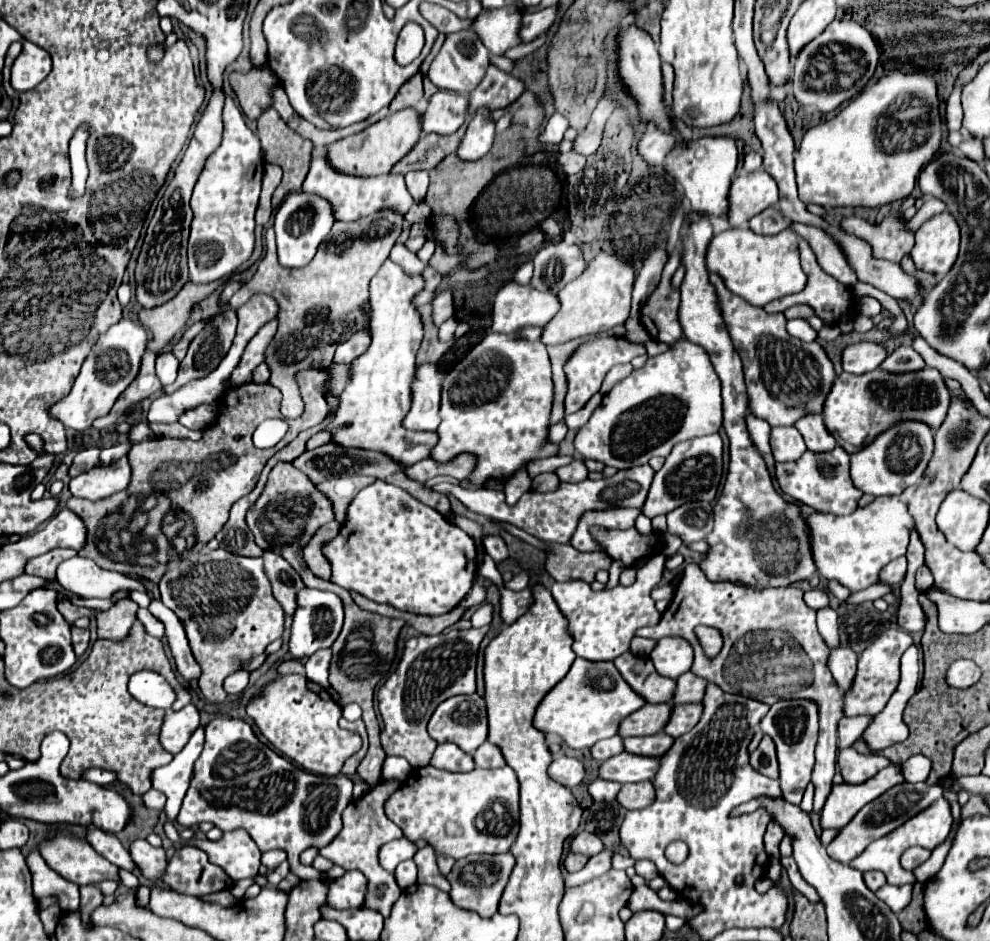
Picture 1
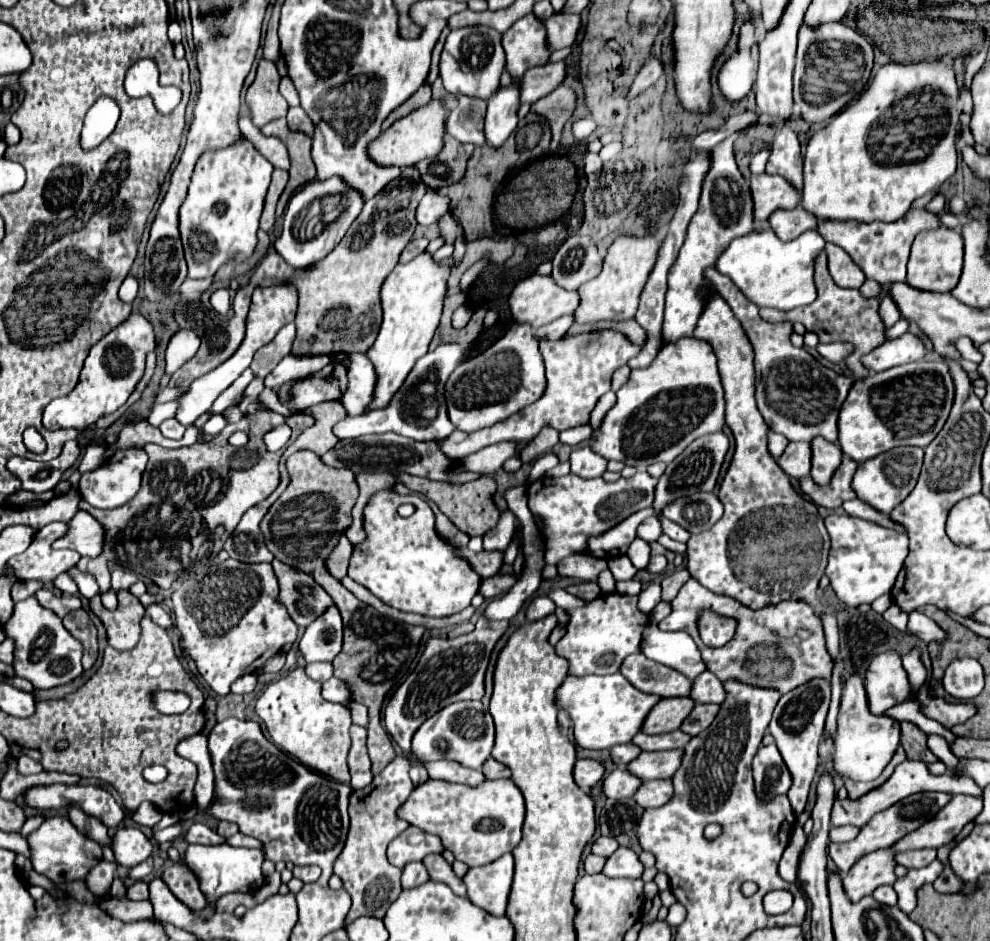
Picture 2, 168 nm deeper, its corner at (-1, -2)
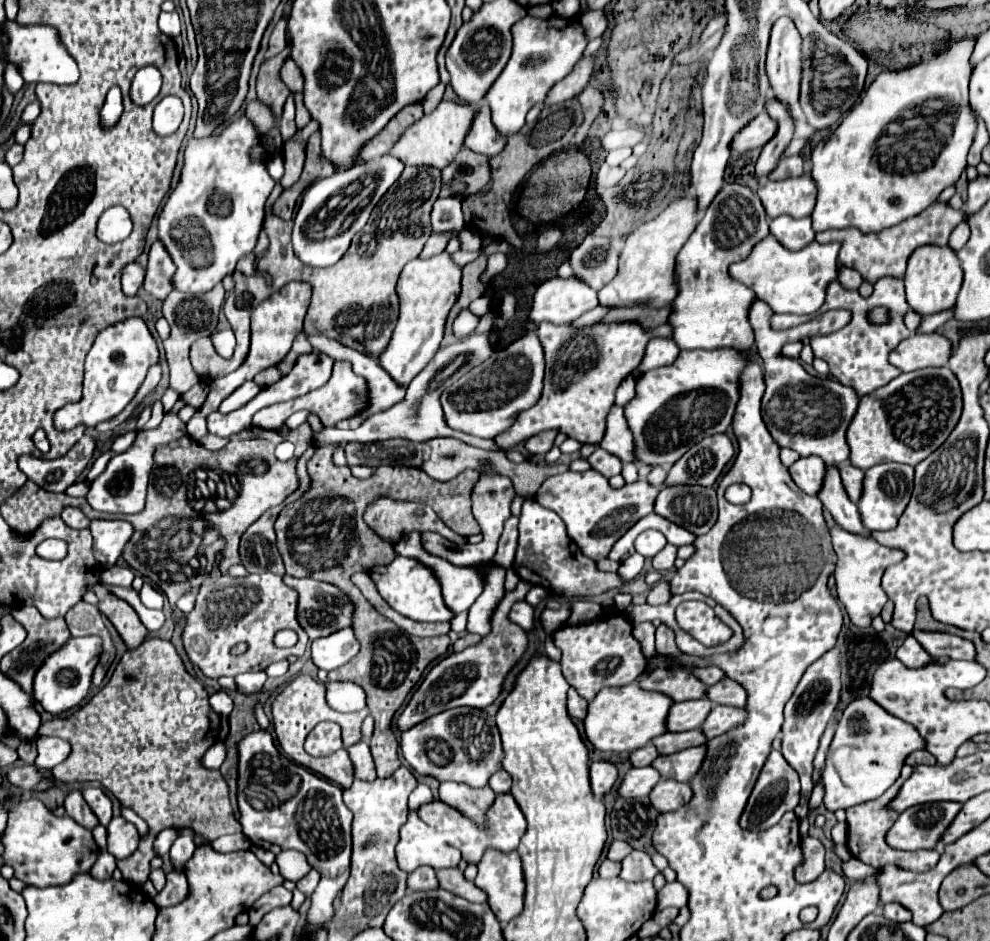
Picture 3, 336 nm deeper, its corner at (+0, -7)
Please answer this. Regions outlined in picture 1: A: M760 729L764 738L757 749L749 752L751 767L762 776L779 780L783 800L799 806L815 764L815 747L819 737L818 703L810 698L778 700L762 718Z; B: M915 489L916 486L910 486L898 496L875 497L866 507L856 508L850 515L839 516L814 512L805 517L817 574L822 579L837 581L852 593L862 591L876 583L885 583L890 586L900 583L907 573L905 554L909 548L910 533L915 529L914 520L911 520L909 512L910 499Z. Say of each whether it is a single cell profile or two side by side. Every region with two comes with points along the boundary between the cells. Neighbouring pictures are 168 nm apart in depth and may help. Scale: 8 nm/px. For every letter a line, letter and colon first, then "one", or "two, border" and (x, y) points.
A: two, border (764, 734), (771, 739), (775, 746), (779, 779)
B: two, border (904, 556), (902, 555), (892, 560), (880, 571), (878, 576), (879, 582)

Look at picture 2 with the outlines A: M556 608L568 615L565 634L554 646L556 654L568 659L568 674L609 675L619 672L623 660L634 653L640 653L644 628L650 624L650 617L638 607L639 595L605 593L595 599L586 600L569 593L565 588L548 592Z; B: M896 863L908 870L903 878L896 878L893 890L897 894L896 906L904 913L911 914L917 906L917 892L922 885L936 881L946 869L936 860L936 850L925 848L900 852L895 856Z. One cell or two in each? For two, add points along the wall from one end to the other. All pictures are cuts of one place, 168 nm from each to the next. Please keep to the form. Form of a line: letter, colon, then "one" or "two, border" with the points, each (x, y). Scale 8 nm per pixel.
A: one
B: two, border (935, 860), (919, 868), (910, 868), (908, 870)

